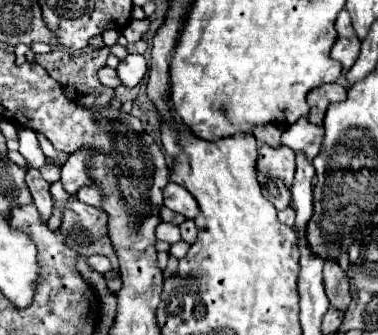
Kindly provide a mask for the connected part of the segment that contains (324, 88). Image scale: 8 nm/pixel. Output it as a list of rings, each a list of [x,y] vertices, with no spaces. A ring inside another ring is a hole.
[[[322,84],[322,86],[314,88],[308,94],[308,106],[310,106],[310,114],[308,116],[310,116],[310,122],[322,124],[328,104],[346,100],[346,92],[348,90],[344,86],[340,86],[340,84]]]

